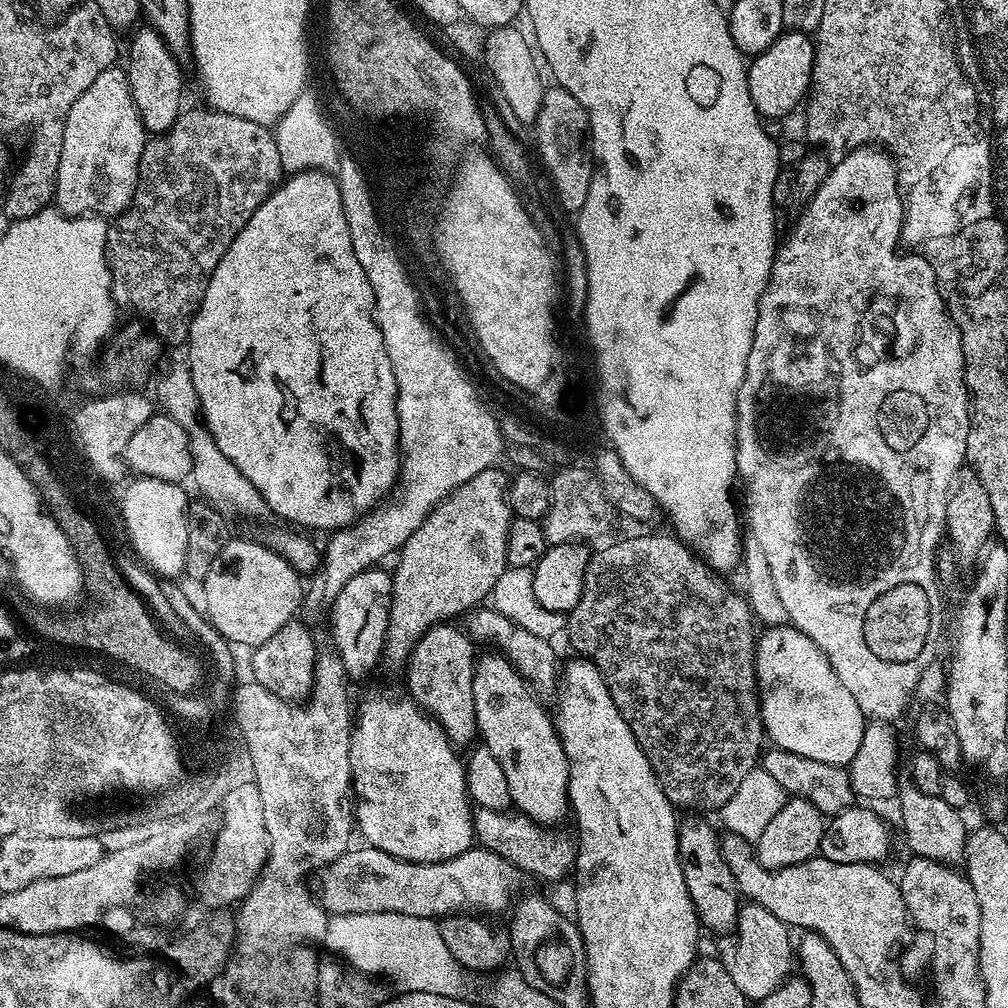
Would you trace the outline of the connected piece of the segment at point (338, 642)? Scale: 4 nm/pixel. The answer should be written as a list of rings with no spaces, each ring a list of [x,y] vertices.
[[[373,566],[367,568],[365,572],[358,573],[354,575],[354,578],[347,582],[346,586],[342,588],[341,594],[339,594],[337,601],[334,602],[332,611],[330,613],[330,621],[332,620],[332,644],[331,647],[334,649],[337,656],[344,664],[344,671],[353,681],[360,680],[363,676],[368,676],[371,674],[372,670],[375,668],[376,663],[379,665],[381,663],[382,657],[384,655],[384,641],[388,638],[388,619],[390,618],[390,606],[392,605],[392,578],[391,575],[386,571],[383,572],[383,567]]]

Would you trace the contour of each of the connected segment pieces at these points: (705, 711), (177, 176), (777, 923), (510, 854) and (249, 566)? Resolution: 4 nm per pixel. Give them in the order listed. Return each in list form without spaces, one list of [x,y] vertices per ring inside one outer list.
[[[675,535],[668,536],[632,536],[629,540],[620,540],[617,544],[608,544],[605,548],[600,548],[597,552],[593,551],[588,559],[588,572],[584,575],[584,585],[582,586],[582,594],[578,598],[578,606],[574,606],[572,611],[566,616],[566,637],[572,643],[573,653],[579,654],[585,660],[591,660],[595,664],[596,669],[602,674],[602,678],[606,682],[606,686],[610,690],[610,694],[614,698],[614,704],[618,706],[618,710],[622,714],[622,718],[626,718],[626,722],[630,726],[630,730],[634,734],[634,738],[638,742],[638,746],[646,754],[646,758],[650,762],[650,766],[654,770],[656,780],[660,784],[662,794],[666,794],[666,798],[677,809],[683,810],[704,810],[700,808],[712,808],[719,810],[726,802],[730,802],[730,798],[734,798],[734,790],[738,790],[738,786],[742,786],[742,778],[746,778],[746,774],[750,774],[752,769],[757,767],[761,757],[762,749],[766,744],[766,733],[764,730],[764,719],[760,717],[760,697],[756,683],[756,641],[758,639],[757,629],[752,629],[754,625],[754,615],[752,609],[748,605],[748,601],[740,592],[730,587],[729,581],[723,575],[717,574],[713,569],[709,568],[707,563],[692,548],[684,543],[683,540]]]
[[[185,107],[180,117],[170,126],[170,130],[153,135],[147,141],[140,155],[140,183],[136,186],[136,193],[132,199],[132,205],[125,212],[121,212],[108,225],[108,237],[106,238],[106,258],[108,269],[112,275],[112,299],[121,309],[128,312],[141,312],[146,319],[150,320],[153,333],[165,344],[183,345],[188,339],[188,326],[196,317],[196,311],[200,309],[202,298],[206,294],[206,286],[226,250],[234,242],[234,238],[244,229],[246,222],[262,206],[262,202],[277,186],[285,179],[286,173],[279,158],[276,137],[265,125],[258,122],[250,122],[246,118],[238,118],[234,114],[217,112],[211,107],[204,108]]]
[[[751,902],[740,909],[740,921],[736,924],[734,939],[736,953],[730,959],[730,971],[734,978],[734,986],[742,990],[742,994],[750,1002],[759,1002],[767,995],[774,993],[794,972],[794,940],[791,940],[790,929],[766,906]]]
[[[479,808],[473,813],[473,835],[477,843],[510,862],[519,873],[537,876],[540,880],[569,879],[576,866],[577,841],[572,840],[564,830],[553,830],[539,824],[515,810],[507,812]]]
[[[232,538],[214,562],[212,572],[202,582],[202,608],[209,623],[230,645],[257,646],[273,638],[301,611],[300,580],[301,573],[294,571],[267,543],[255,544],[252,540]]]

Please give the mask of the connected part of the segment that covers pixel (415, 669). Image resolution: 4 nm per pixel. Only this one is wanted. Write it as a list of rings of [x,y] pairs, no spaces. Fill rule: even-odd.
[[[452,622],[435,624],[433,628],[426,630],[426,634],[422,634],[422,638],[416,644],[416,649],[412,652],[411,660],[406,665],[406,673],[408,672],[408,689],[406,692],[419,708],[424,709],[432,719],[442,725],[453,745],[461,746],[460,744],[468,743],[471,745],[478,736],[474,700],[474,661],[477,659],[478,652],[475,652],[477,649],[467,631],[463,627],[455,628],[454,625],[455,623]]]

